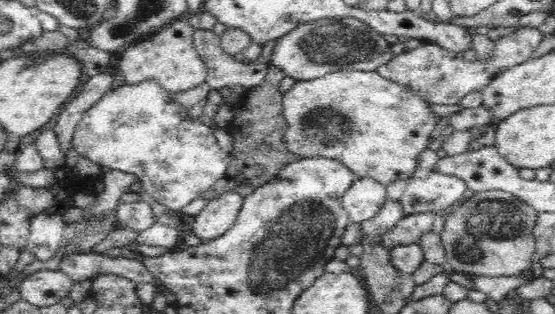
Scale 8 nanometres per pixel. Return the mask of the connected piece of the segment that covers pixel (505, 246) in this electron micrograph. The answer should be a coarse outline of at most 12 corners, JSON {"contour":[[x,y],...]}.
{"contour":[[510,192],[457,204],[440,237],[466,276],[531,267],[539,212]]}

